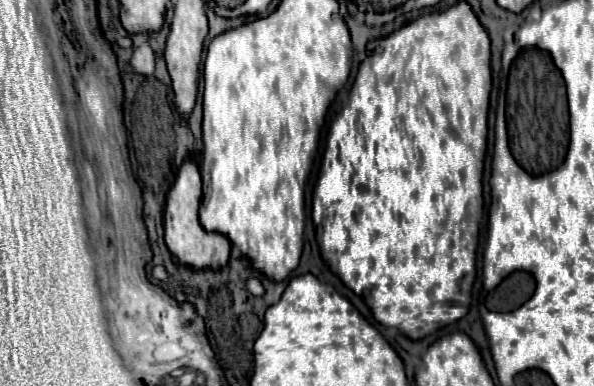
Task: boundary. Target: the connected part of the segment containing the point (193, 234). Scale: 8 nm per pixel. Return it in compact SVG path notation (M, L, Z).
M187 160L177 174L177 180L167 196L165 204L165 244L173 258L179 260L183 266L191 266L195 270L219 270L221 266L227 264L229 260L229 250L231 244L223 234L217 232L205 232L199 224L197 210L199 210L199 200L201 200L201 174L195 162Z

